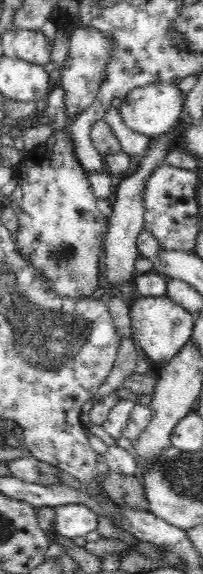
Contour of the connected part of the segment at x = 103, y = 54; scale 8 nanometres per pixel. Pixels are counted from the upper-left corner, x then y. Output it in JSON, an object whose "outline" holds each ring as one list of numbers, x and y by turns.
{"outline":[[80,26,80,28,72,30,70,54,68,54,68,60,64,62,64,66,60,68,60,72,62,72,62,86,66,90,66,112,68,112,68,116,74,118,76,114,86,112,86,108,94,104,94,100,96,100,96,96,98,96,98,92,102,88,102,82,106,78,108,64,112,62,114,48,116,48,114,38,104,34,98,28]]}

